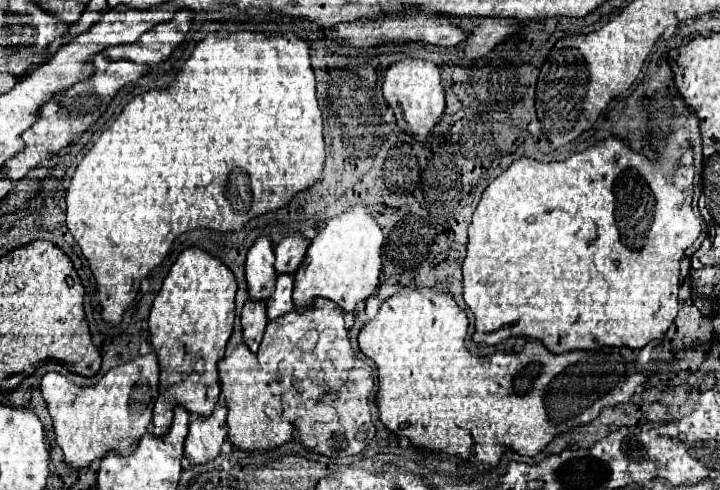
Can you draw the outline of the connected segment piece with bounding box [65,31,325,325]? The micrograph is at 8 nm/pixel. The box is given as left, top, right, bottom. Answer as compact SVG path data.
M231 31L219 39L203 39L195 45L191 57L181 65L175 79L169 83L167 89L151 89L137 97L133 97L115 119L115 123L97 139L91 151L85 153L81 163L75 169L71 185L67 189L67 229L79 243L93 277L97 281L97 299L103 307L103 319L111 325L117 325L123 317L127 305L135 299L141 281L149 275L153 267L157 267L163 257L167 255L171 243L177 235L195 229L195 227L209 227L217 231L229 231L243 227L251 217L275 211L289 203L289 199L311 187L323 169L325 161L325 145L323 145L323 119L321 109L315 97L315 75L309 61L309 47L303 39L295 33L283 35L265 35L261 31Z

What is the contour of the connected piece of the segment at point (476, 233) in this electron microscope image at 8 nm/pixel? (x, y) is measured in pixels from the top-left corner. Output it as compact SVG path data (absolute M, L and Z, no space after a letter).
M609 137L581 153L573 153L563 161L537 161L533 157L521 157L513 161L489 187L481 193L479 205L469 225L467 257L463 261L463 297L467 307L475 315L473 341L481 345L497 345L509 335L525 335L539 339L553 353L567 353L575 349L599 349L599 347L645 347L651 339L661 339L667 327L673 323L679 305L679 261L685 249L699 237L701 221L691 209L693 199L693 149L685 147L675 167L669 171L659 159L645 157L633 151L623 139Z

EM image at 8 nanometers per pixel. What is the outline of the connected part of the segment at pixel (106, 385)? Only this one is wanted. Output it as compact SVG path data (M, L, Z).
M155 349L139 355L119 367L109 369L93 387L79 387L57 371L45 373L41 393L53 419L57 445L63 449L63 459L73 467L85 467L93 459L103 457L109 449L131 453L135 441L147 431L153 403L159 387L159 361Z

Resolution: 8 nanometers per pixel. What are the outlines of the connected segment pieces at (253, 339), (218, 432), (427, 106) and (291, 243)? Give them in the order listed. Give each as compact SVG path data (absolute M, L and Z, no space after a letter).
M249 299L241 311L241 325L243 325L243 339L247 341L251 351L257 351L265 325L267 325L267 313L265 313L265 301L263 299Z
M217 403L209 417L193 415L189 423L189 435L185 439L185 455L191 463L205 463L221 453L221 445L227 437L227 405Z
M401 59L387 67L385 79L383 79L383 95L385 101L393 107L399 127L413 135L419 141L427 141L427 135L431 133L433 125L439 121L443 109L445 109L445 91L441 85L441 73L439 67L431 59Z
M295 231L285 235L275 247L275 269L277 273L295 273L299 261L303 261L303 253L307 251L307 239L303 233Z

